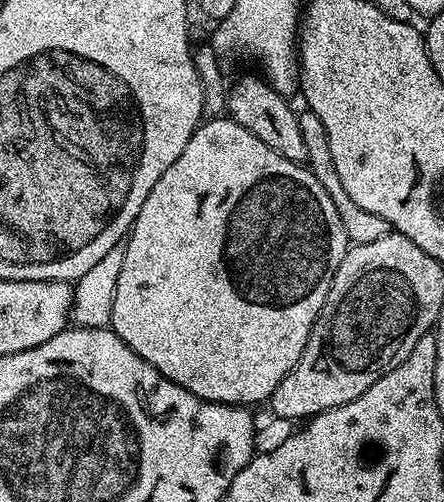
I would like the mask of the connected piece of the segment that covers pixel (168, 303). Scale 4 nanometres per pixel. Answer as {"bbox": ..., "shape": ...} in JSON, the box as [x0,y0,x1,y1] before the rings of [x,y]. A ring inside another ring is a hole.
{"bbox":[109,119,348,406],"shape":[[[232,119],[209,120],[199,124],[188,146],[184,146],[184,154],[180,154],[180,158],[176,158],[164,174],[160,174],[160,182],[152,186],[152,194],[148,194],[148,198],[144,198],[144,206],[140,206],[140,214],[134,219],[134,226],[125,241],[124,266],[120,269],[120,282],[116,282],[116,298],[112,302],[109,327],[129,348],[136,350],[140,358],[156,366],[164,378],[196,394],[196,398],[217,404],[255,406],[261,400],[262,403],[269,401],[276,386],[280,386],[282,379],[296,366],[300,354],[304,354],[304,346],[328,298],[332,278],[344,258],[348,241],[344,222],[340,222],[340,214],[332,198],[328,198],[328,190],[320,186],[309,167],[284,158],[272,150],[272,146],[264,146],[260,138]]]}

